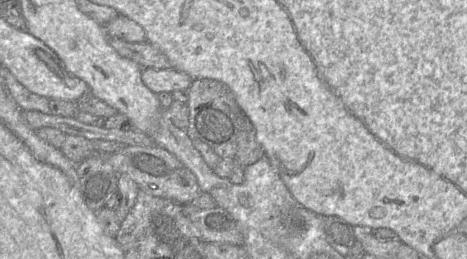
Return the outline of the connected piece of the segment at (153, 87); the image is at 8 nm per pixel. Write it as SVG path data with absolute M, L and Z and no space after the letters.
M143 68L141 78L144 85L155 94L188 89L193 80L188 74L173 68Z

